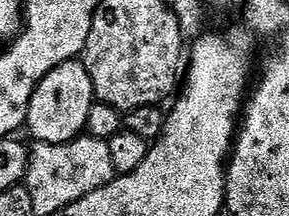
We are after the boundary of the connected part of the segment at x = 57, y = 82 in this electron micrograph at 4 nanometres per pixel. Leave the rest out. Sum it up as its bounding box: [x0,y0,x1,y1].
[27,60,95,144]

